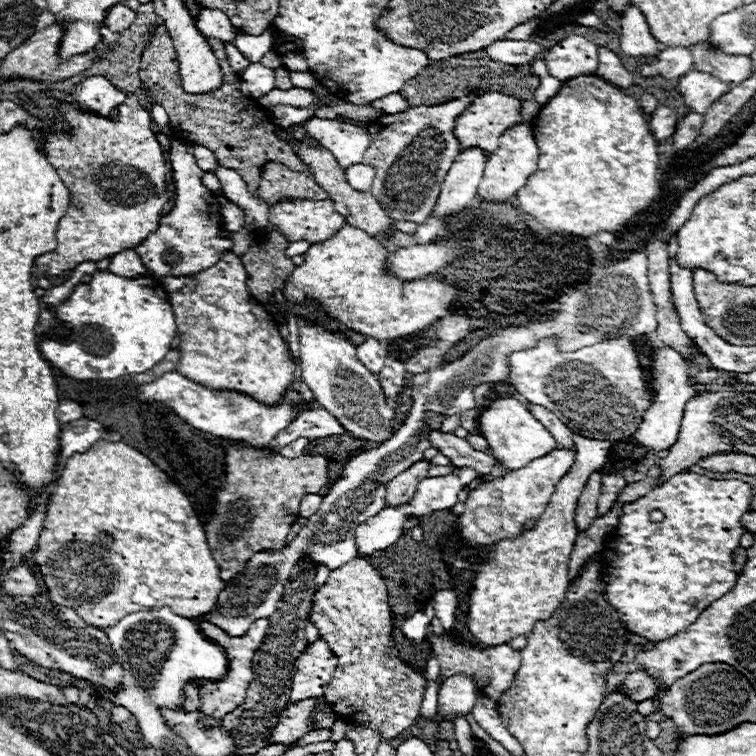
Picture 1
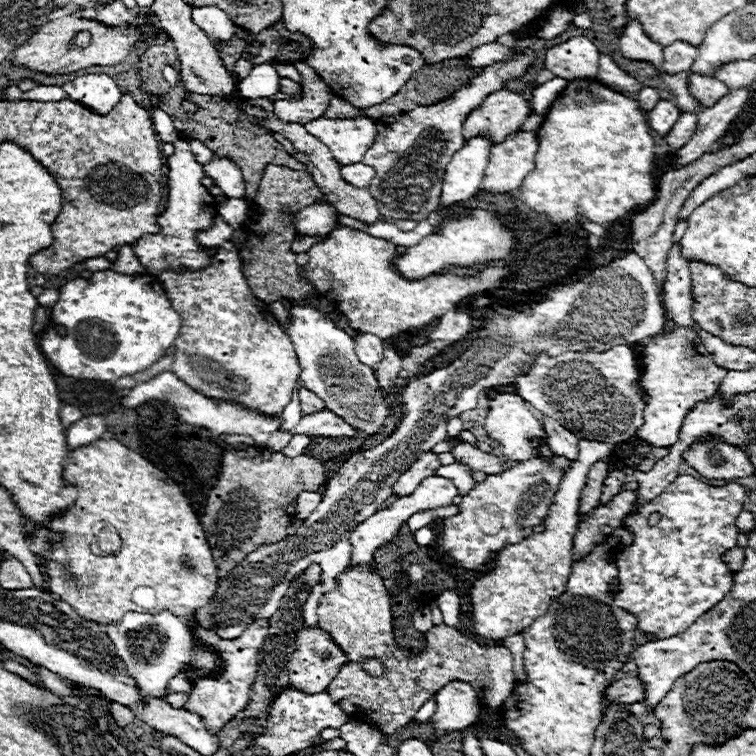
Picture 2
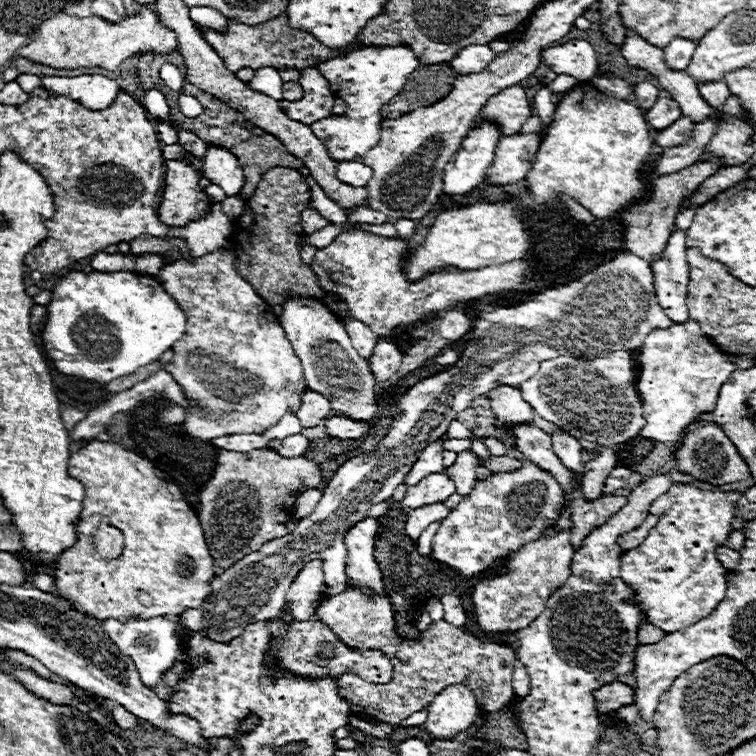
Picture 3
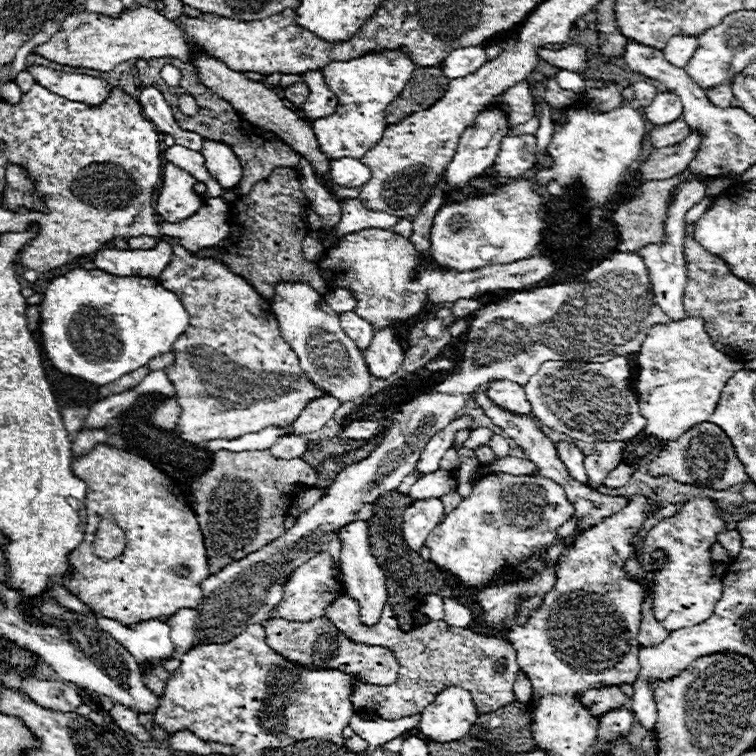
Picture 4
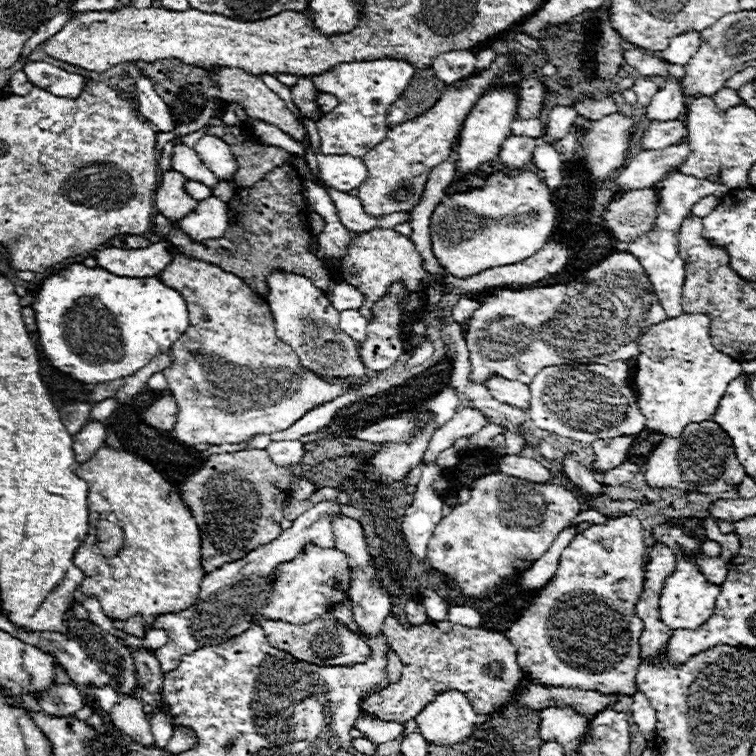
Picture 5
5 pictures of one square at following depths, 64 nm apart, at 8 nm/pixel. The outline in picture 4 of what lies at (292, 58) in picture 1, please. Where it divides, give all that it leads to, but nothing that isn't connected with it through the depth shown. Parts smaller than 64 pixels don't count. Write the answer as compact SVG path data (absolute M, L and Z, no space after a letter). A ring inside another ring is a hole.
M308 72L304 76L304 82L310 86L310 98L306 100L306 106L298 108L300 116L304 116L308 120L318 120L318 118L334 114L338 100L328 90L328 86L324 82L320 82L320 74L318 72Z

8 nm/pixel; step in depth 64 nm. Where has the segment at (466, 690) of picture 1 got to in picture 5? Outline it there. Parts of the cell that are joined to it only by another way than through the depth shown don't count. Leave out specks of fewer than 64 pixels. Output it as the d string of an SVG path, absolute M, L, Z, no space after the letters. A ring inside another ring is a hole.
M450 690L438 694L438 698L430 702L414 720L430 744L448 746L464 742L472 734L474 726L484 718L472 710L462 692Z

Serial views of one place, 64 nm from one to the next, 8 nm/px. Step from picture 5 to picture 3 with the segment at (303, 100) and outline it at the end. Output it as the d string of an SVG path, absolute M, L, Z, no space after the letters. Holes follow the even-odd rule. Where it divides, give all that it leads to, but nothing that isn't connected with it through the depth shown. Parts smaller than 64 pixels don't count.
M284 82L284 100L300 100L304 96L304 90L298 82Z

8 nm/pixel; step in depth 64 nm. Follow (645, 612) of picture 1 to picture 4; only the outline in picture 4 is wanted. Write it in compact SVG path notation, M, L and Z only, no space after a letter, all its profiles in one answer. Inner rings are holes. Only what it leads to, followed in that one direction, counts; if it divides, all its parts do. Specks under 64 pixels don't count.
M692 498L684 504L682 512L660 520L644 538L640 556L630 558L626 562L626 570L630 576L638 578L640 582L656 584L654 592L654 616L666 626L666 630L690 628L704 620L708 620L714 612L718 598L722 596L722 580L712 576L712 560L710 560L710 546L716 542L716 534L726 530L726 522L718 516L718 508L708 498ZM664 550L668 554L668 564L660 570L652 570L652 552Z

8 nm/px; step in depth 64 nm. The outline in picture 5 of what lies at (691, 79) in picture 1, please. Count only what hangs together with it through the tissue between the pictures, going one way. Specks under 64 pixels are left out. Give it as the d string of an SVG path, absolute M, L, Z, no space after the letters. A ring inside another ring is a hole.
M722 88L718 90L718 94L712 98L716 102L718 108L722 110L728 110L728 108L734 108L734 106L740 106L742 104L742 98L738 96L736 90L730 90L730 88Z

